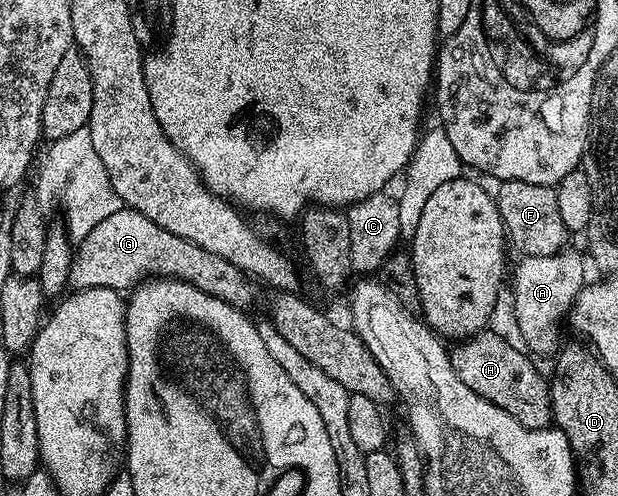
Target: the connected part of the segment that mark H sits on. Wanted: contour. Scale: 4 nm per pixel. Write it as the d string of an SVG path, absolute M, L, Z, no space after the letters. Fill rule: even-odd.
M487 328L481 334L459 341L455 345L458 347L450 350L452 368L476 396L484 396L484 400L496 404L496 408L504 408L504 412L508 412L512 420L520 420L524 428L547 429L554 421L549 381L542 379L541 372L517 345L514 347L508 339L492 331Z

